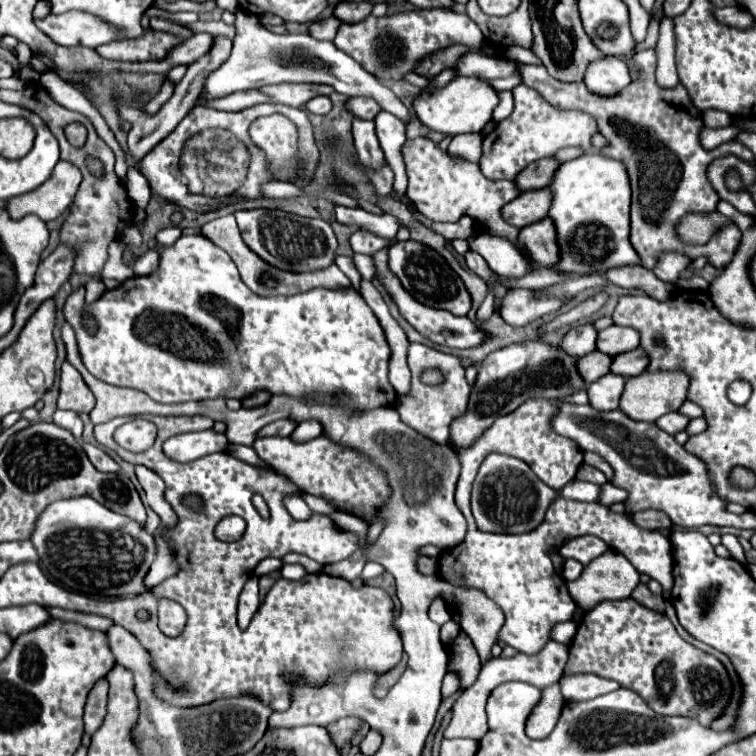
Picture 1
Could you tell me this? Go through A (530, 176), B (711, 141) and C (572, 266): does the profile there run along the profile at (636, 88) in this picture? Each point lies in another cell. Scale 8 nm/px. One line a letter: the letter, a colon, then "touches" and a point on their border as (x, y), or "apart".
A: apart
B: touches (705, 147)
C: touches (630, 200)

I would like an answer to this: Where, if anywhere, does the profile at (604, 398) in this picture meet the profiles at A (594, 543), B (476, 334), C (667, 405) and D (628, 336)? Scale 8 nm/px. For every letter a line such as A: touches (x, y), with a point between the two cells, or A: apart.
A: apart
B: apart
C: touches (622, 393)
D: apart

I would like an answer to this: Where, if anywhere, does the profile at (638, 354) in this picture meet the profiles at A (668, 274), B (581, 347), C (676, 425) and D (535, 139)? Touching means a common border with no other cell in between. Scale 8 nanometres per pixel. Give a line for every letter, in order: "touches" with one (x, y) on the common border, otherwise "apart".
A: apart
B: apart
C: apart
D: apart

